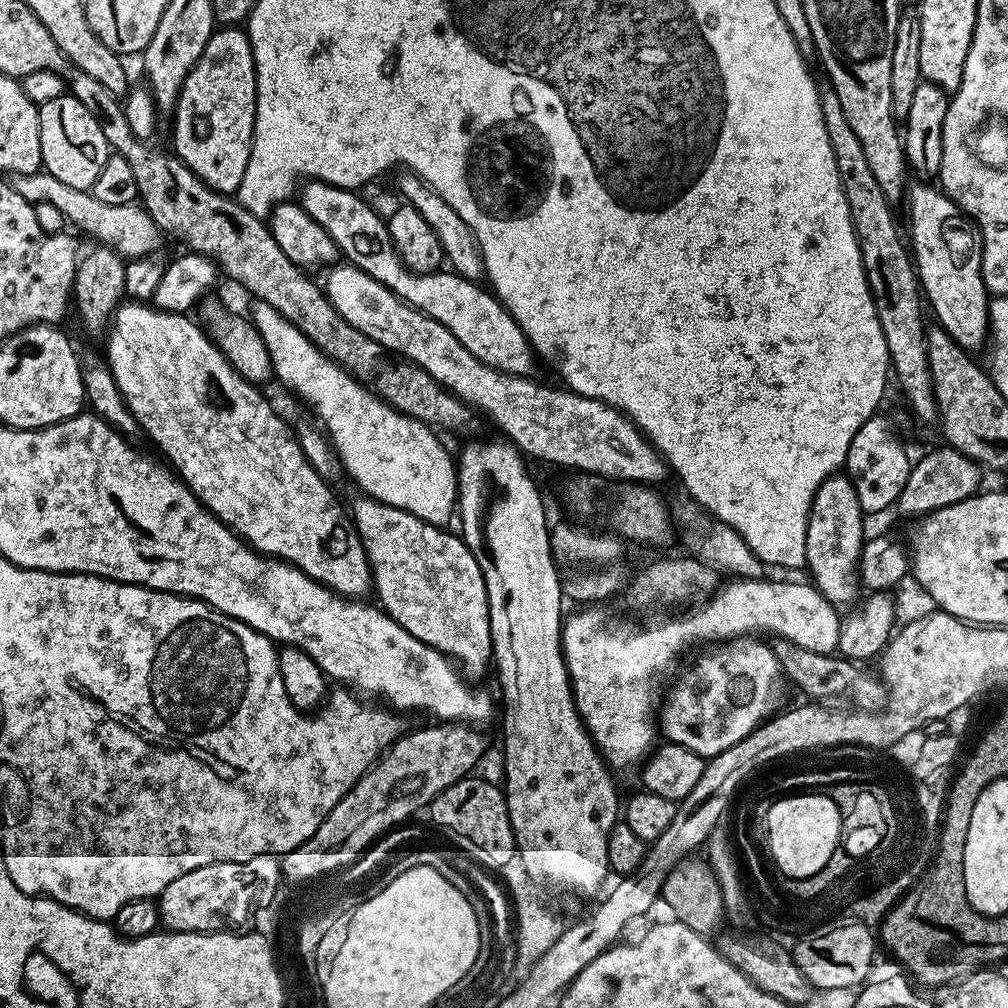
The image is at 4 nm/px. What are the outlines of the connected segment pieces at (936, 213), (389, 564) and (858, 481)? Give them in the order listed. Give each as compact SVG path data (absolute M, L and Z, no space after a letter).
M916 182L906 192L909 224L906 232L912 235L910 251L916 265L916 279L920 281L927 307L929 304L936 315L935 323L944 328L956 344L965 350L980 348L983 344L985 347L990 336L990 293L982 274L984 245L969 217L961 213L960 207L945 192L932 186L928 182Z
M356 494L353 498L350 519L356 526L368 559L370 580L374 592L376 588L375 599L379 607L394 618L398 626L414 634L414 638L426 642L426 646L437 648L442 655L455 662L469 681L480 682L487 672L489 675L493 659L486 582L474 554L463 539L455 531L448 532L452 530L447 527L431 524L406 510L383 504L363 494Z
M883 414L870 417L854 434L854 442L850 442L850 450L844 459L843 471L848 481L854 486L854 494L858 494L858 502L865 514L884 512L895 505L898 494L902 494L902 486L906 486L906 478L912 472L913 461L908 460L908 452L896 433L896 428Z

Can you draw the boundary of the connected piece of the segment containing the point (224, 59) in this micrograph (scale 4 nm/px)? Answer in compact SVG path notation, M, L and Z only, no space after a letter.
M220 26L213 31L210 42L206 42L206 50L202 50L202 58L198 58L194 70L186 74L186 82L182 82L182 90L170 119L171 147L181 162L190 166L190 170L194 170L194 174L198 174L198 178L202 178L202 182L216 192L239 193L246 174L246 162L250 162L252 131L256 121L256 63L252 57L252 43L243 27Z

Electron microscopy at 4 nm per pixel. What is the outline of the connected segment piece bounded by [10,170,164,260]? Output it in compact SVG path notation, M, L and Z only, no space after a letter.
M43 170L29 176L13 175L10 183L14 190L18 190L18 194L22 194L22 198L26 198L34 206L42 203L43 200L50 202L57 210L62 210L69 225L77 224L82 231L89 232L92 237L98 239L95 241L115 249L125 259L149 257L157 253L156 250L164 242L157 224L139 203L111 206L106 202L98 202L92 197L91 191L74 190L74 186L66 186L66 182L58 182L54 174Z

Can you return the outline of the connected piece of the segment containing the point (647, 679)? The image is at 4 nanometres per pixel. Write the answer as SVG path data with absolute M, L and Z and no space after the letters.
M736 578L730 583L733 584L725 583L719 591L704 600L702 606L688 610L693 612L676 616L673 620L664 620L661 624L652 624L649 628L639 628L636 624L610 625L612 616L604 606L581 607L584 608L581 612L576 612L569 620L567 617L563 621L564 660L568 664L568 679L572 681L572 697L576 699L576 709L580 712L584 727L588 729L593 744L604 757L609 769L628 768L631 764L640 766L648 759L657 743L658 724L654 717L658 712L656 703L660 700L660 704L662 700L659 692L660 679L675 670L676 659L691 644L700 644L703 640L732 642L737 638L747 637L747 632L768 632L769 637L781 636L806 650L831 654L837 651L841 613L836 613L839 612L837 605L829 603L811 583L783 584L780 580L770 578Z

